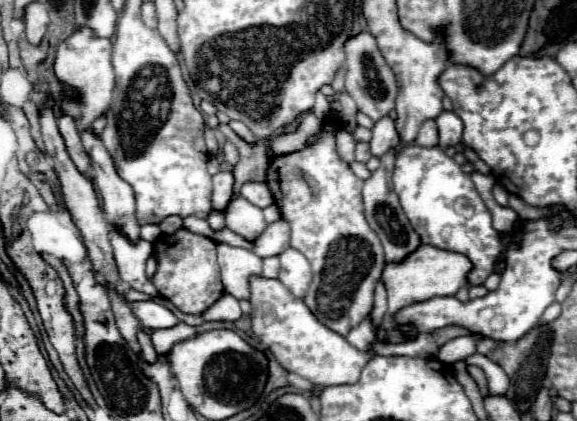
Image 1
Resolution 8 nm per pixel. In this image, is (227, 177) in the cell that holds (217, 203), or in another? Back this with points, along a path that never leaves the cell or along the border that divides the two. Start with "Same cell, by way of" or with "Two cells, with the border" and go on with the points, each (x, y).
Same cell, by way of (221, 190)

